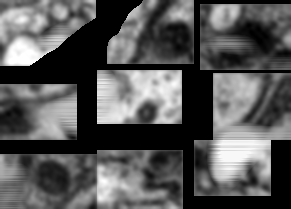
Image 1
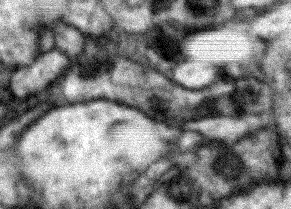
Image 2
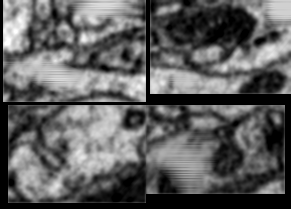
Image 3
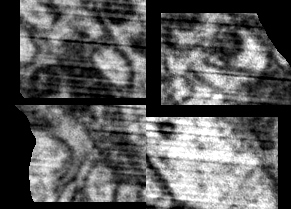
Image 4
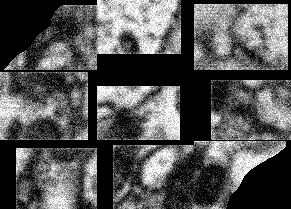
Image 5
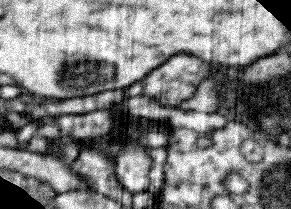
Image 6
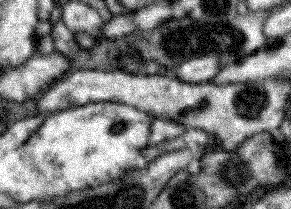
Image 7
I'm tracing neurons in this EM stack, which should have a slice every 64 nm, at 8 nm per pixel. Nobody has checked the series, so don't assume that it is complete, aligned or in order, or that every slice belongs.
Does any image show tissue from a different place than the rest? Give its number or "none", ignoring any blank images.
6

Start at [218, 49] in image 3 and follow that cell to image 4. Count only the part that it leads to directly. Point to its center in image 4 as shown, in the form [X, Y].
[110, 64]

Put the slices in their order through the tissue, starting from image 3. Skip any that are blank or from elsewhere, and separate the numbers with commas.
3, 7, 4, 2, 5, 1

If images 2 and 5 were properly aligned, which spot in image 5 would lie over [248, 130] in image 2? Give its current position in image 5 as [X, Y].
[80, 186]

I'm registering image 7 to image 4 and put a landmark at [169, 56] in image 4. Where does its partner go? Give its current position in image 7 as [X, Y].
[200, 138]

